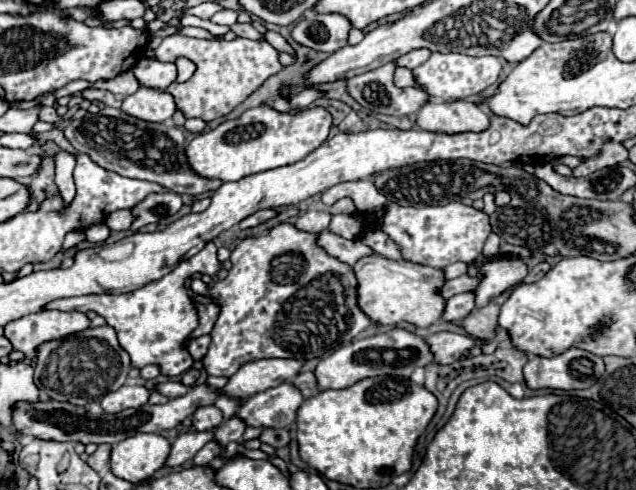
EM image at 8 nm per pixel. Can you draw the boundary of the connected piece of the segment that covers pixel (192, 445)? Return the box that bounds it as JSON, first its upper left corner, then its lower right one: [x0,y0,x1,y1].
[166,430,214,468]

